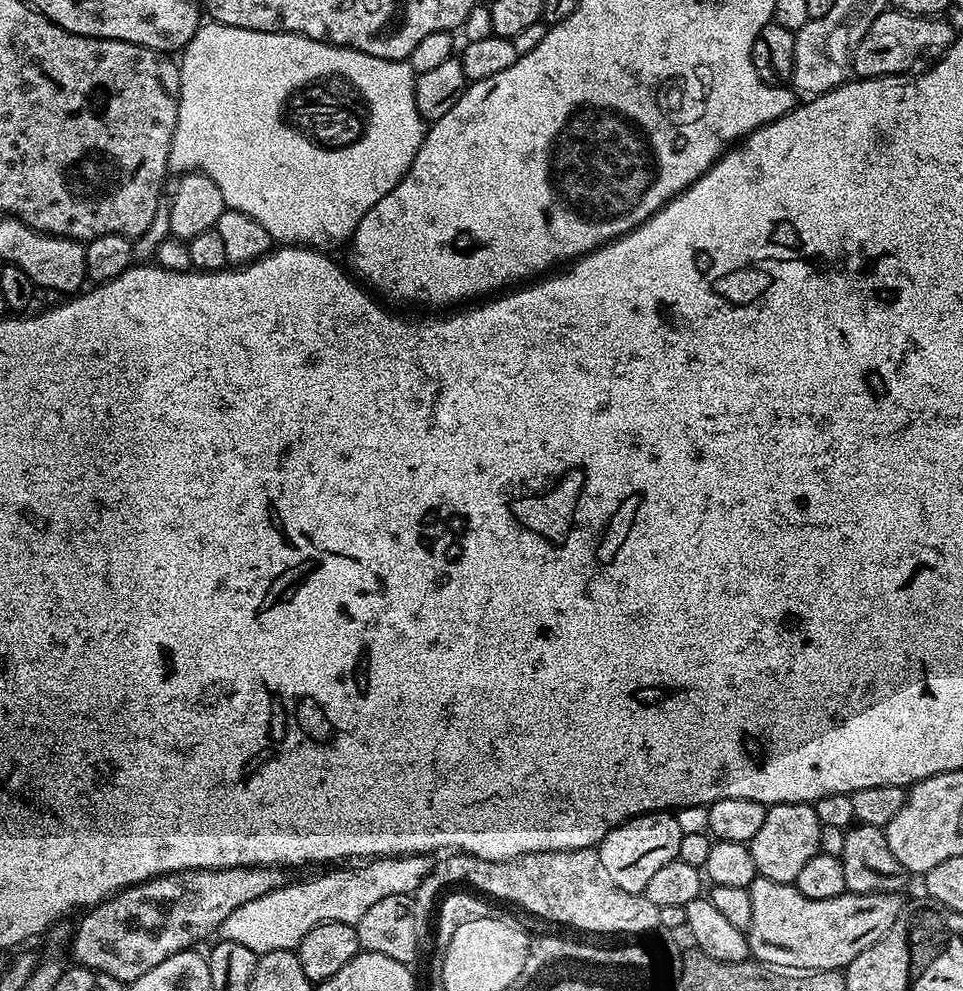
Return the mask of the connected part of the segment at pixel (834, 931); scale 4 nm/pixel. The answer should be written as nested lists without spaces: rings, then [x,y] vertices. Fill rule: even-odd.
[[[763,878],[753,880],[748,887],[752,916],[747,930],[748,951],[763,964],[774,966],[790,966],[802,970],[844,970],[862,950],[874,946],[890,926],[894,926],[894,918],[898,918],[902,907],[899,895],[891,892],[875,892],[874,894],[858,894],[846,891],[838,894],[838,898],[806,898],[796,889],[795,884],[770,882]]]

